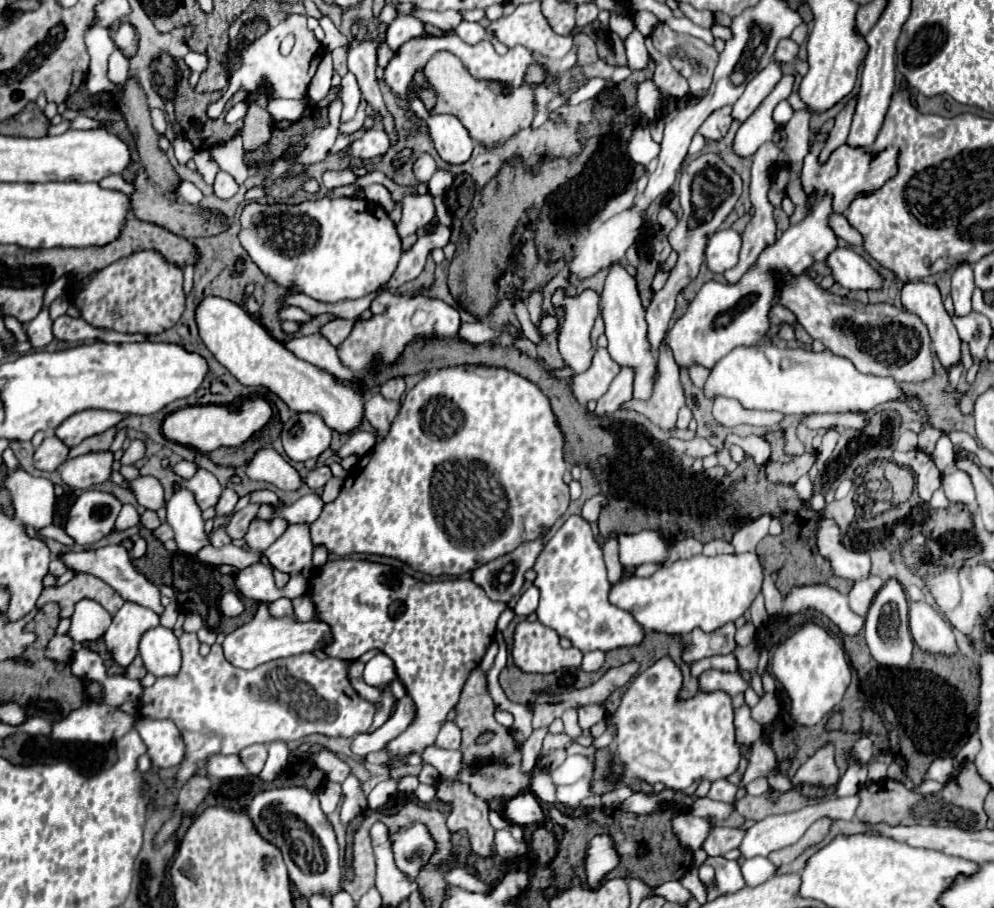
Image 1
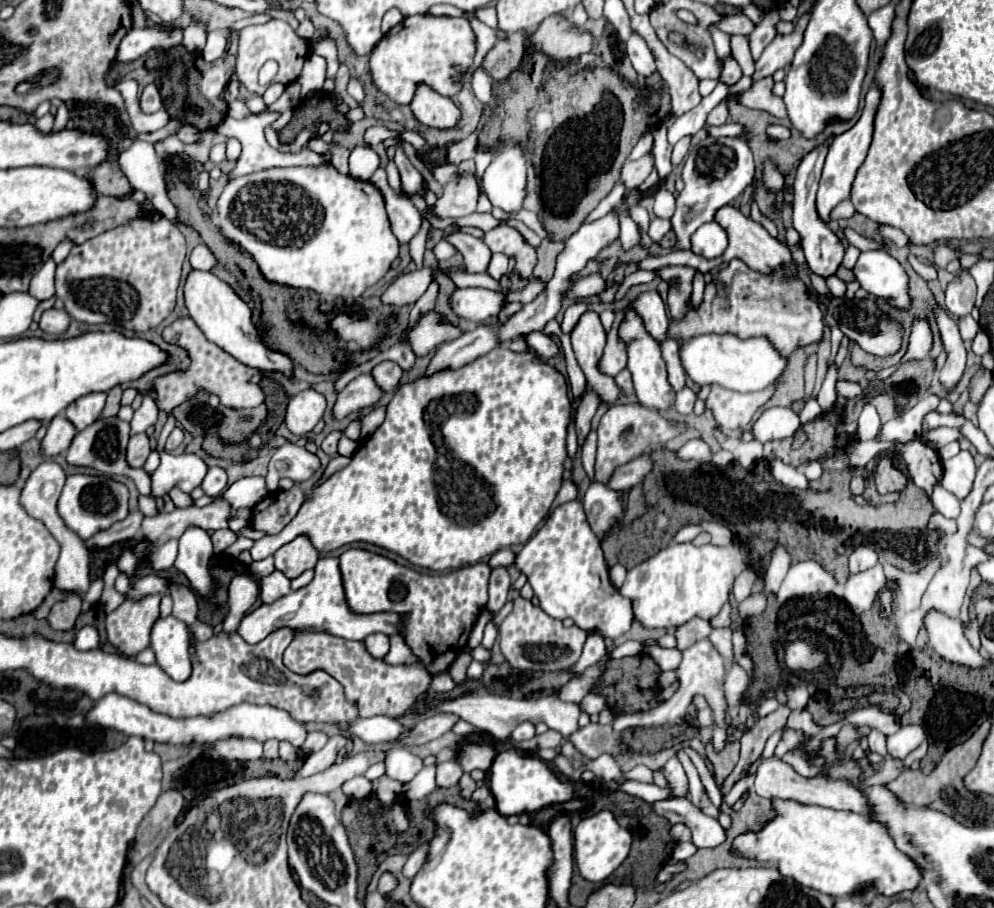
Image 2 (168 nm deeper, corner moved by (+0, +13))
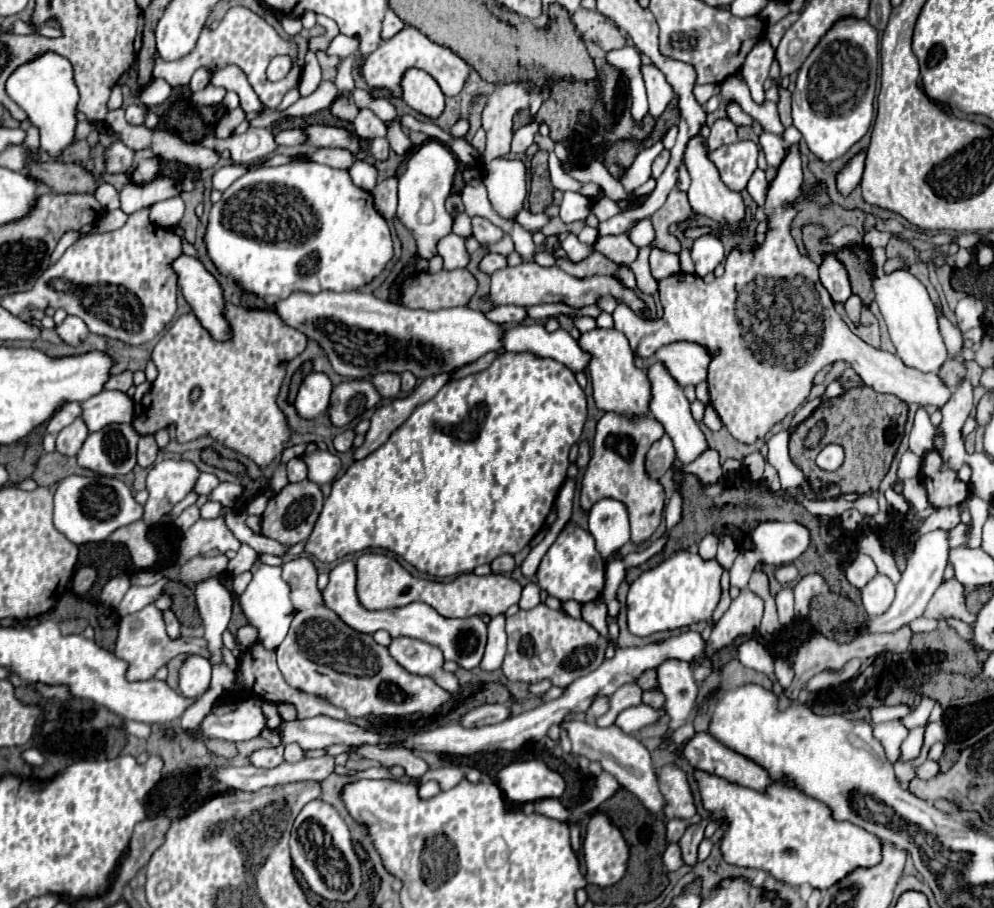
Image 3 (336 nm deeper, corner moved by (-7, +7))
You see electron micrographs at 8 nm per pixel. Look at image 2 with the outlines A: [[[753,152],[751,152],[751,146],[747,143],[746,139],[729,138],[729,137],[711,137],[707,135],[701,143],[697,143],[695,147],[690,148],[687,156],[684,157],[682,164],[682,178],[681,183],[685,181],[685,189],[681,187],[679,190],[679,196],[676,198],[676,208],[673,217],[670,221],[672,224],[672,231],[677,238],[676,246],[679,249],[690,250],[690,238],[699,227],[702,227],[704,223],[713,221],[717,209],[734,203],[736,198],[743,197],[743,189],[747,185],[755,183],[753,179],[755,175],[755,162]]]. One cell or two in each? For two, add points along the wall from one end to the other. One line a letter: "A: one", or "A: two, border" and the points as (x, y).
A: one

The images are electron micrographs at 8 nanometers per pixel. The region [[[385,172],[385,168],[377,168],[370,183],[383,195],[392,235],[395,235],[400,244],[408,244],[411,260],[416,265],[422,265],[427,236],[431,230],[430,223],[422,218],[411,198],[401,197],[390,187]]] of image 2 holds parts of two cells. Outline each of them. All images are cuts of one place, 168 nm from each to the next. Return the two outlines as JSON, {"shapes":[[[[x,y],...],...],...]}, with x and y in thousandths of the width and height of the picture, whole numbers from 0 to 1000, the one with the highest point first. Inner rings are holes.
{"shapes":[[[[379,185],[372,202],[375,202],[385,215],[394,259],[397,259],[402,269],[410,269],[413,262],[425,253],[426,240],[413,222],[413,218],[403,217],[397,208],[392,206],[387,189],[387,185]]],[[[426,241],[425,253],[423,253],[422,258],[416,259],[410,268],[413,286],[419,292],[425,292],[426,280],[429,275],[429,264],[433,253],[433,246],[429,241]]]]}

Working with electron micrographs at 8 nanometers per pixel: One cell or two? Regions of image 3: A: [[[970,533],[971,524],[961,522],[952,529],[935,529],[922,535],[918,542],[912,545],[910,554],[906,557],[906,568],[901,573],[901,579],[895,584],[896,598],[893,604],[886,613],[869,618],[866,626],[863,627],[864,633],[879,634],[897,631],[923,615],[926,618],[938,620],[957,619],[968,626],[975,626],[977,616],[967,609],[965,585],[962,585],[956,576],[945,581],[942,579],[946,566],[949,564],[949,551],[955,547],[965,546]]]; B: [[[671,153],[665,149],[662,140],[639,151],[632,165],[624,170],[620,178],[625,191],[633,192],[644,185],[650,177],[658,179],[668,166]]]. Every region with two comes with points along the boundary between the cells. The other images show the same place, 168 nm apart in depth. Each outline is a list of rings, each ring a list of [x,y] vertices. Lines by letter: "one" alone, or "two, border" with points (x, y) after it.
A: two, border (942, 579), (927, 602), (924, 614)
B: two, border (664, 147), (650, 165), (651, 176)

